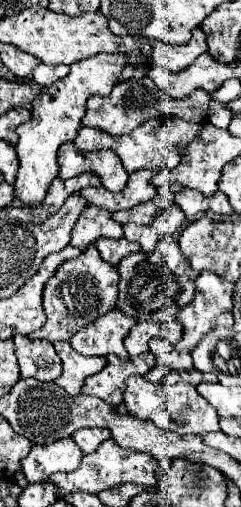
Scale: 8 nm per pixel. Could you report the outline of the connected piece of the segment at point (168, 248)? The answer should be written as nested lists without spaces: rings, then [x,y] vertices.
[[[164,237],[152,253],[132,253],[118,263],[120,273],[120,295],[116,309],[136,321],[172,321],[176,313],[184,309],[194,297],[194,281],[200,273],[196,273],[190,261],[178,247],[178,241],[172,237]]]

